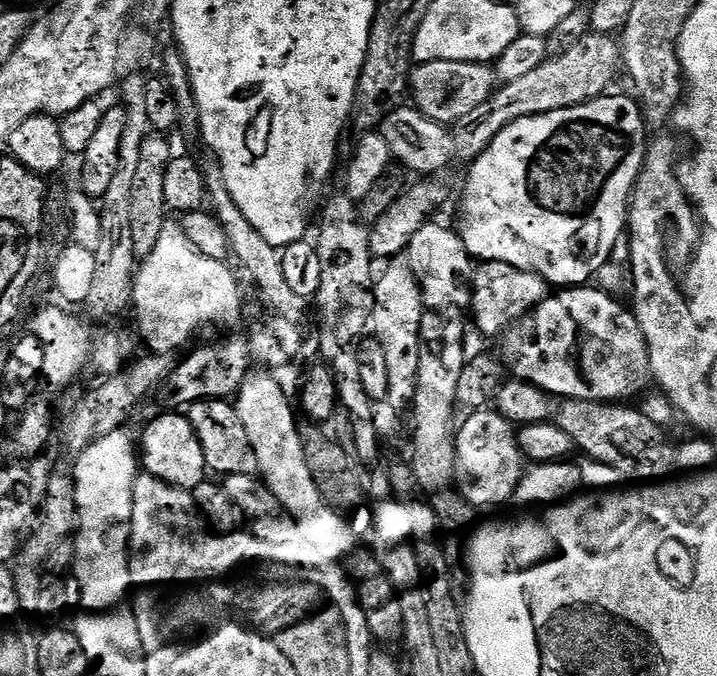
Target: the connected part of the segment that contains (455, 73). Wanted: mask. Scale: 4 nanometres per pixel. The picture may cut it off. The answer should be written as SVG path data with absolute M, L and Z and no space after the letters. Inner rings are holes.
M426 62L411 69L410 96L414 106L426 118L439 124L454 126L470 110L482 106L494 91L494 72L489 65L470 62Z

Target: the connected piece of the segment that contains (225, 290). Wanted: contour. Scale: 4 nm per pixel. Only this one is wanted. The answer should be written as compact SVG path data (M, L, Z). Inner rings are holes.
M169 222L162 226L162 234L154 245L154 250L139 265L136 274L136 285L132 291L132 303L136 320L140 323L140 336L149 344L151 351L156 354L176 354L183 344L193 343L192 335L207 324L216 324L219 320L228 320L240 312L240 288L236 285L236 276L228 269L229 265L223 260L206 258L186 238L183 223Z

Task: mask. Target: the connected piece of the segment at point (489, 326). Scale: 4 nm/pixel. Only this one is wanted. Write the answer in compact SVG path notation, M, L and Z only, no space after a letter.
M493 260L479 263L473 271L470 313L474 316L477 330L484 336L501 335L512 321L512 310L520 314L536 307L549 295L548 282L530 271L518 270L508 263Z

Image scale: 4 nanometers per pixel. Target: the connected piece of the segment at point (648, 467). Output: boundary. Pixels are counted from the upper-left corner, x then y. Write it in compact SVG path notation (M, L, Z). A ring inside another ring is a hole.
M563 399L555 409L554 412L554 422L558 427L569 434L573 445L580 451L580 449L584 452L582 453L585 457L589 459L595 460L597 464L605 464L606 466L610 466L612 469L615 470L623 478L625 481L628 482L660 482L663 481L665 478L671 477L673 475L672 467L675 464L678 464L678 448L677 445L674 443L671 444L668 441L668 436L666 433L663 432L662 429L659 428L658 425L655 424L654 421L651 420L650 417L647 416L644 412L639 412L636 408L623 408L625 405L620 402L602 402L596 403L593 400L584 400L584 399Z

